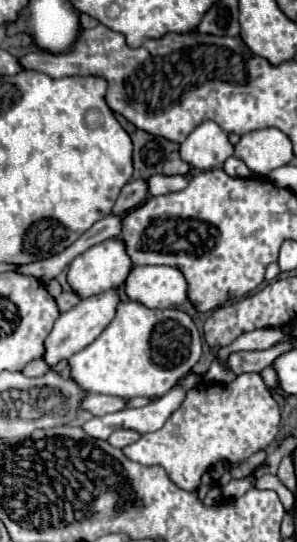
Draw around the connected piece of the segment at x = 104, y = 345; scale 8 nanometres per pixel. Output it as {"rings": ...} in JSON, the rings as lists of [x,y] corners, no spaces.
{"rings":[[[121,302],[117,306],[117,314],[111,320],[111,324],[99,334],[97,340],[93,340],[83,350],[75,352],[67,362],[71,368],[71,380],[87,394],[109,394],[119,396],[123,400],[131,400],[137,396],[157,400],[163,394],[167,394],[181,376],[185,376],[201,358],[201,336],[193,320],[177,310],[153,310],[139,302]]]}

